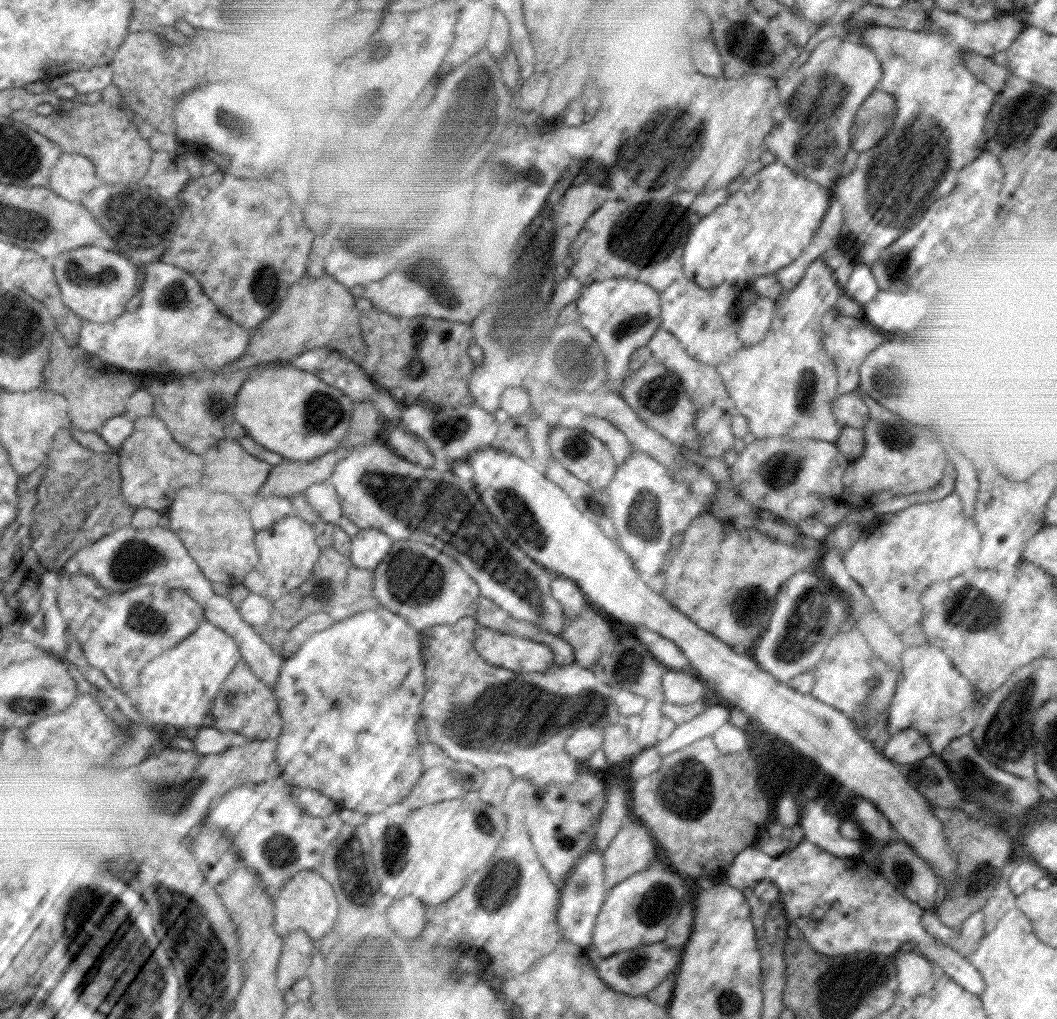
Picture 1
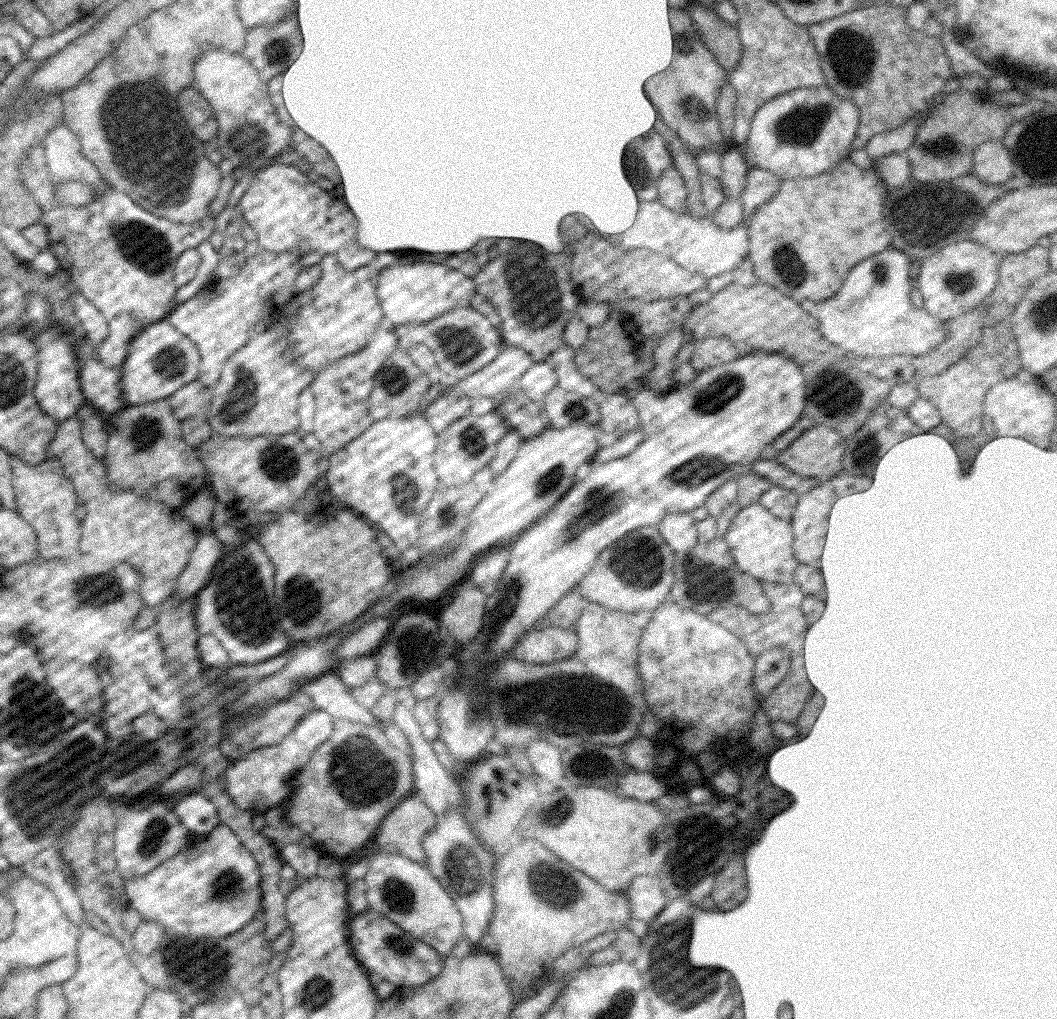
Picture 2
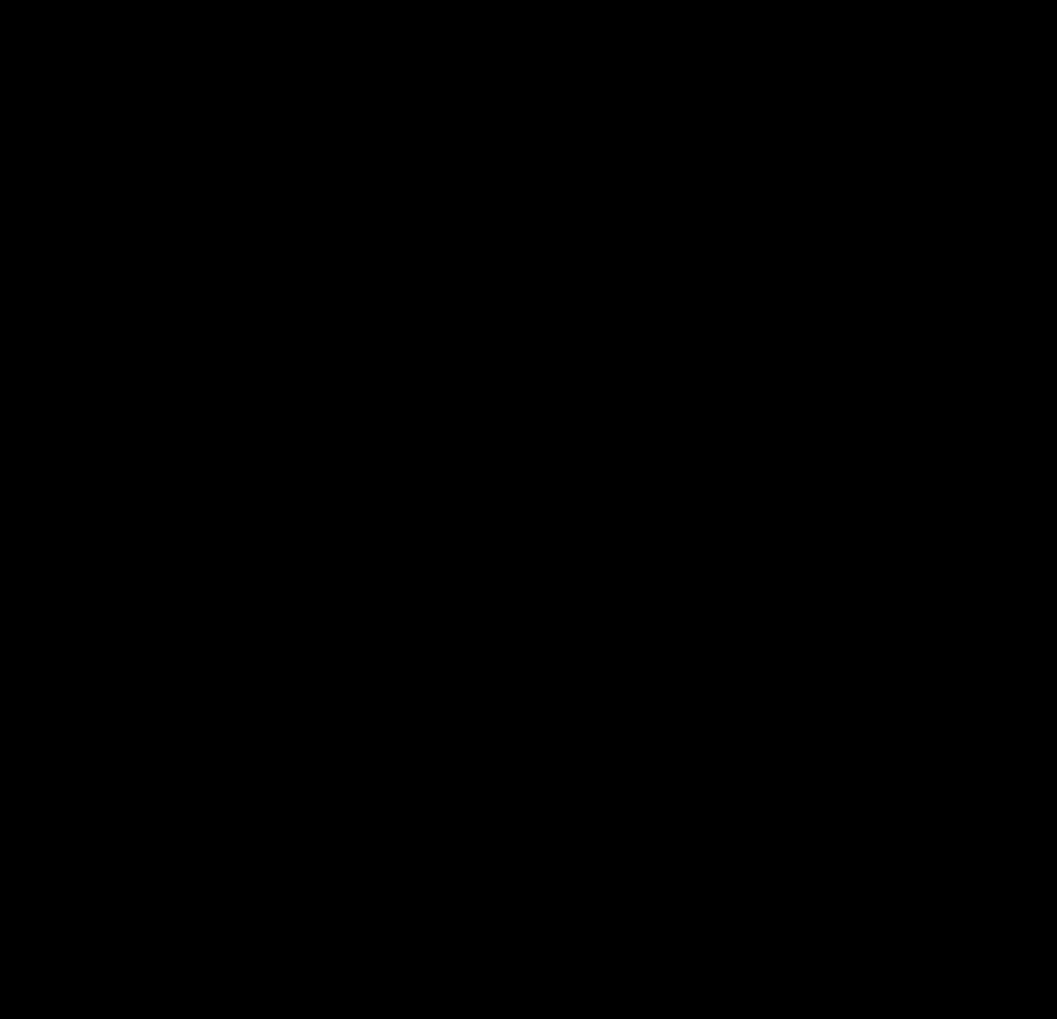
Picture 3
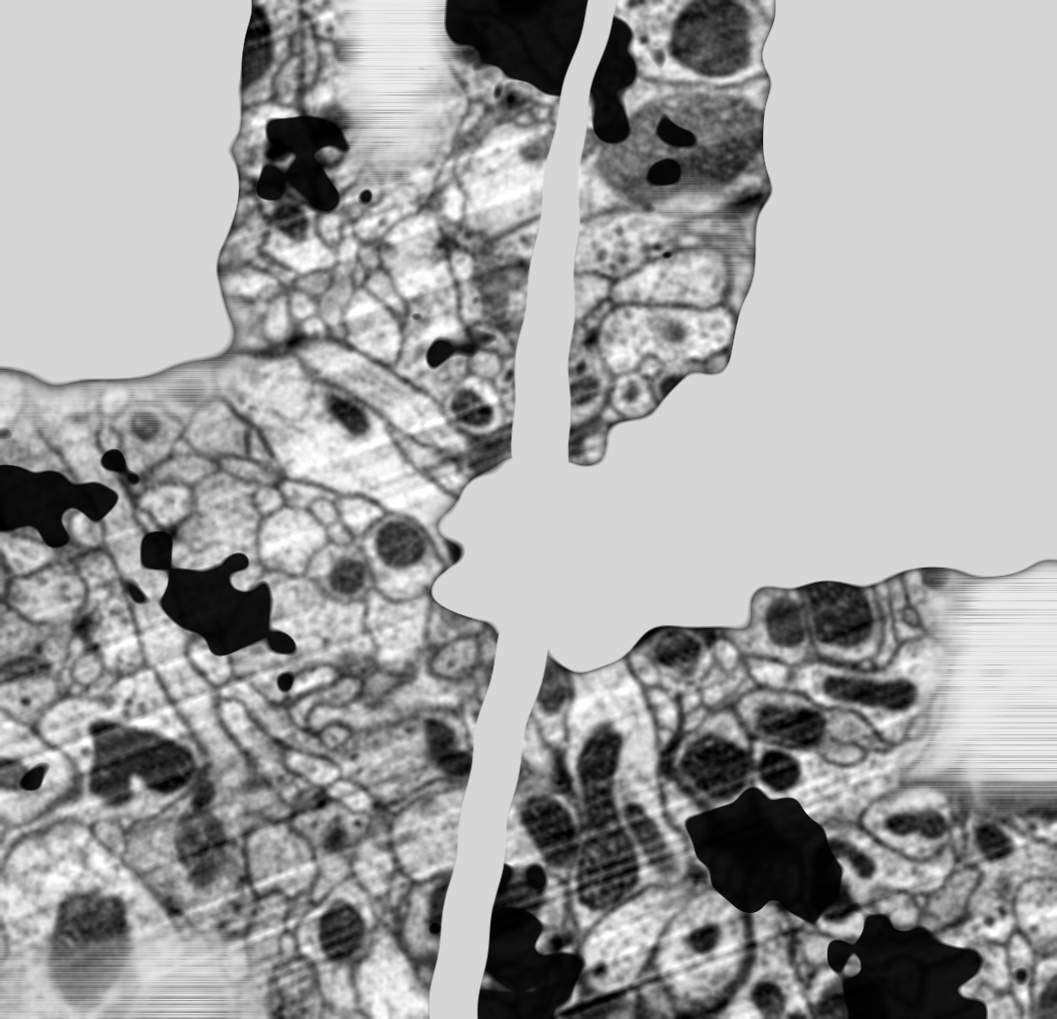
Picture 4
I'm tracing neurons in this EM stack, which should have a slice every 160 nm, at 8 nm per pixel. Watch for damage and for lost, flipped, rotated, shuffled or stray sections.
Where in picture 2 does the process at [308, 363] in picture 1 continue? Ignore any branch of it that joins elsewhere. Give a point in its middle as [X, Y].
[711, 353]

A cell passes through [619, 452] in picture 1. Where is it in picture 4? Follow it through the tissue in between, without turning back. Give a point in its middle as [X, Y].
[631, 396]

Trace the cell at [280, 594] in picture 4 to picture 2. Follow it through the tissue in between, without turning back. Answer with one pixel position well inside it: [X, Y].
[786, 625]

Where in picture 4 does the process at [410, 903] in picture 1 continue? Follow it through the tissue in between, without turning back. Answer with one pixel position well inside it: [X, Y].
[373, 865]

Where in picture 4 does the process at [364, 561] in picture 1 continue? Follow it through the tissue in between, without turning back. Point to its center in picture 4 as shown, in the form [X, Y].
[357, 514]

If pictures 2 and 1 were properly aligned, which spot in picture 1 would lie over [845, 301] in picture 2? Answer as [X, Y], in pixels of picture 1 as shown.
[208, 311]

